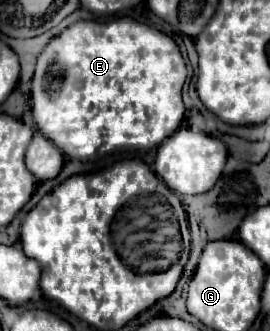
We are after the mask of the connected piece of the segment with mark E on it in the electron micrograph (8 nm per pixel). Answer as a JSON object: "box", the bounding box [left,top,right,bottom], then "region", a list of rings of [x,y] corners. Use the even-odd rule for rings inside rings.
{"box":[31,18,187,162],"region":[[[117,18],[105,24],[81,20],[55,36],[37,58],[31,110],[39,132],[51,138],[51,142],[55,142],[55,146],[59,146],[70,160],[85,162],[95,157],[97,152],[108,153],[123,146],[128,146],[129,152],[135,154],[136,151],[141,155],[159,146],[179,128],[185,114],[185,106],[181,102],[185,76],[187,68],[179,46],[167,34],[133,18]],[[55,64],[63,70],[63,82],[59,86],[51,86],[47,80],[47,74]]]}

